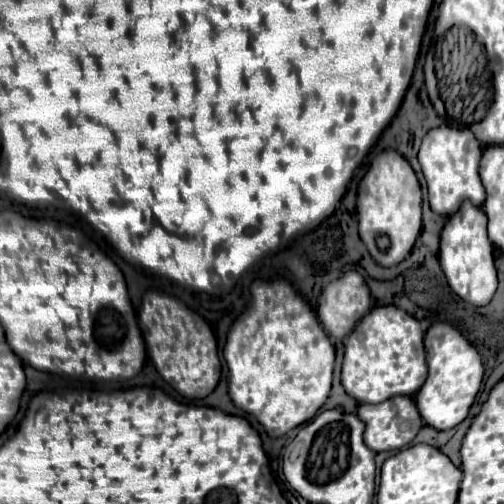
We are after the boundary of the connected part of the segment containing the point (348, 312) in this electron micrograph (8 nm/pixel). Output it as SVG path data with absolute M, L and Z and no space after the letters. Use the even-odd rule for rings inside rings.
M346 272L342 278L328 284L318 300L318 320L328 332L328 336L334 340L344 340L368 310L370 310L370 290L358 272Z

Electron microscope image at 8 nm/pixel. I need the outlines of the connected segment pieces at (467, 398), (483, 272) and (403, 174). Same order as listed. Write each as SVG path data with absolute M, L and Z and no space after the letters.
M438 322L434 324L424 338L426 344L426 362L428 362L428 378L420 392L414 396L418 412L426 426L434 430L452 430L456 428L470 412L474 398L482 386L484 364L478 350L450 324Z
M466 202L460 212L448 218L440 238L442 272L450 288L456 292L456 296L472 306L486 306L492 300L498 286L496 268L494 268L494 246L488 238L486 224L488 224L486 214L480 208Z
M394 150L374 158L358 190L358 230L370 256L384 268L398 266L422 232L422 192L410 164Z

